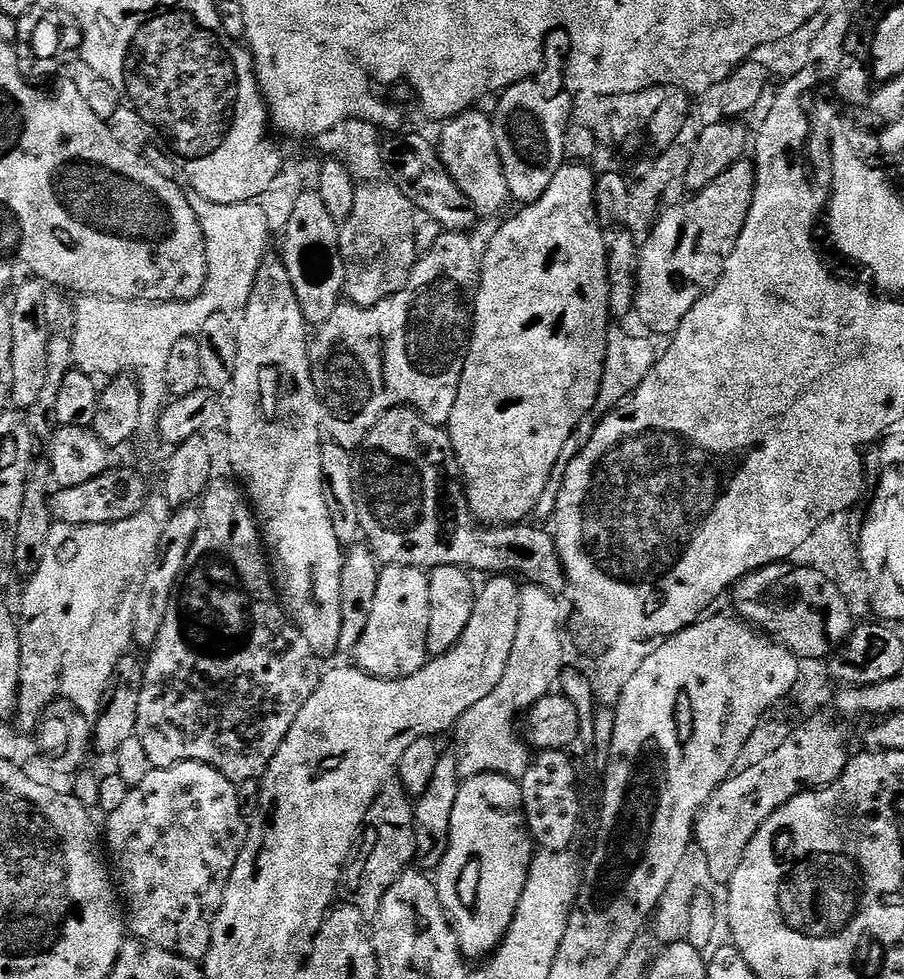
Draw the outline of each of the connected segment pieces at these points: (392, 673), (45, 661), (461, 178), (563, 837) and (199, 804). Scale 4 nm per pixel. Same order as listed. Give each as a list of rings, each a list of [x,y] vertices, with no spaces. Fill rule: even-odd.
[[[385,567],[378,578],[378,590],[374,594],[374,610],[370,610],[370,622],[362,630],[362,638],[357,642],[354,655],[355,667],[380,680],[401,680],[427,664],[428,631],[430,630],[430,586],[428,572],[422,568]]]
[[[156,494],[134,518],[122,522],[98,526],[53,523],[50,539],[46,541],[46,554],[42,554],[42,566],[38,566],[33,576],[27,577],[20,612],[18,608],[20,695],[16,698],[16,710],[21,729],[35,729],[42,713],[56,700],[70,701],[89,718],[99,714],[114,666],[118,666],[132,644],[134,598],[156,555],[158,542],[162,542],[162,530],[166,530],[169,515],[167,500]]]
[[[469,110],[452,117],[443,125],[438,139],[438,151],[440,160],[448,172],[450,178],[457,184],[459,190],[466,196],[468,203],[477,217],[492,216],[504,208],[504,203],[509,203],[508,187],[506,186],[506,174],[502,170],[502,158],[498,154],[498,142],[494,138],[494,126],[492,116],[489,113]]]
[[[541,751],[518,782],[529,837],[546,852],[569,851],[573,847],[572,839],[576,836],[576,822],[582,818],[577,792],[577,765],[572,764],[568,755],[567,751]]]
[[[182,762],[169,768],[153,768],[151,772],[146,774],[146,778],[142,778],[142,782],[129,787],[126,802],[122,802],[122,806],[118,806],[118,810],[107,813],[106,820],[108,820],[106,852],[110,857],[110,868],[114,873],[114,884],[118,889],[119,899],[126,909],[127,931],[135,939],[141,940],[143,944],[152,944],[156,948],[161,948],[170,954],[181,956],[193,962],[203,961],[210,946],[212,922],[220,910],[220,903],[224,897],[228,879],[238,862],[238,854],[242,850],[246,835],[246,817],[240,813],[240,793],[237,785],[214,766],[206,766],[202,762]]]

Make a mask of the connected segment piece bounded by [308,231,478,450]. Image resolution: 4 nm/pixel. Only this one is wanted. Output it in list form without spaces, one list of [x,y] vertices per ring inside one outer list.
[[[443,231],[434,246],[417,259],[415,266],[410,270],[410,278],[406,286],[402,286],[398,294],[378,302],[378,306],[369,308],[358,308],[351,302],[341,302],[334,310],[334,314],[330,314],[330,318],[326,318],[326,322],[315,329],[308,346],[308,361],[312,371],[314,390],[320,403],[320,426],[331,443],[349,450],[359,449],[360,443],[364,441],[368,431],[376,425],[378,418],[382,418],[382,414],[388,409],[401,406],[413,408],[419,416],[426,418],[426,422],[441,426],[447,425],[450,414],[454,410],[454,402],[458,398],[464,359],[468,356],[468,342],[474,319],[474,293],[478,287],[478,248],[476,252],[470,236],[463,232]]]

